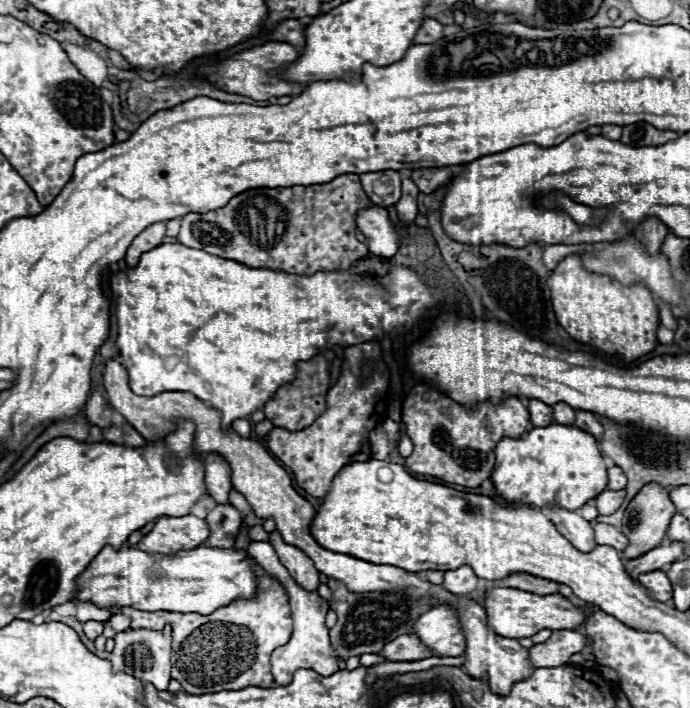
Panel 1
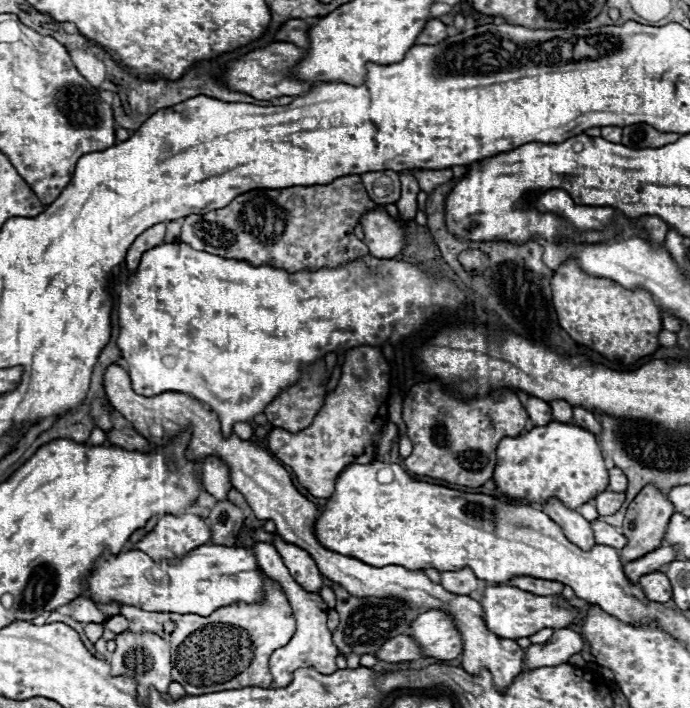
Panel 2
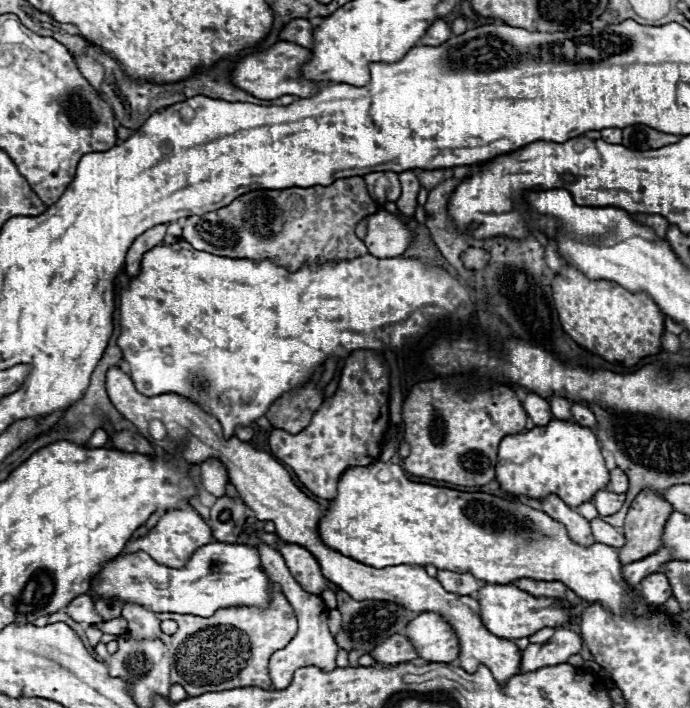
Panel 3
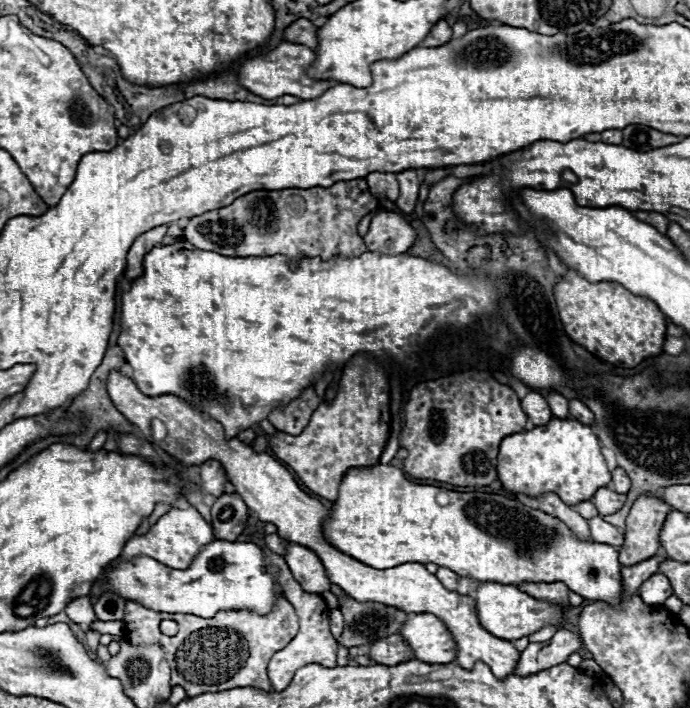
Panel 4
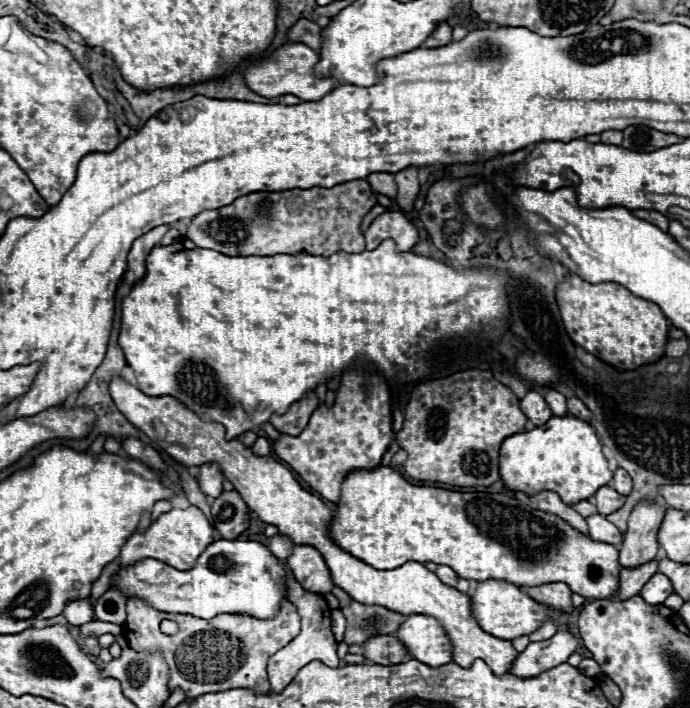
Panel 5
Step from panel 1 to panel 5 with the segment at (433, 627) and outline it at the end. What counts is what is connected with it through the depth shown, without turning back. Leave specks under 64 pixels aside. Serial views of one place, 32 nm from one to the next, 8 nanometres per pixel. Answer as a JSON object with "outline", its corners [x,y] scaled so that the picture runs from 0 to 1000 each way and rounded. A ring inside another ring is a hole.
{"outline":[[[594,870],[588,879],[583,879],[574,898],[586,907],[603,932],[620,941],[641,941],[655,935],[655,907],[638,879],[626,870]]]}

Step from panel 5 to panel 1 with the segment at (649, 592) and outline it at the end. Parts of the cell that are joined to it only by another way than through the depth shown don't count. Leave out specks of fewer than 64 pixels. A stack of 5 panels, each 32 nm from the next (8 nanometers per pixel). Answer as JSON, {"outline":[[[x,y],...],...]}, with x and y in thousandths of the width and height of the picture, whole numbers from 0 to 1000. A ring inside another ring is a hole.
{"outline":[[[948,805],[948,808],[936,808],[936,811],[928,811],[925,814],[925,822],[942,833],[942,839],[957,847],[957,850],[965,850],[974,845],[974,828],[971,828],[971,819],[965,814],[965,808],[959,805]]]}

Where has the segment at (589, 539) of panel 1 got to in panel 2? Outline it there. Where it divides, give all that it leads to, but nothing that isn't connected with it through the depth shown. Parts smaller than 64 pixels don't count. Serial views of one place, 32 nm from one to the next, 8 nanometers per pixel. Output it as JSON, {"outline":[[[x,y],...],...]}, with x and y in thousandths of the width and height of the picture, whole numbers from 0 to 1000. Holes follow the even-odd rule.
{"outline":[[[797,706],[794,712],[788,712],[788,720],[803,737],[809,737],[809,743],[814,743],[820,760],[826,760],[826,766],[832,766],[838,774],[855,777],[864,768],[855,737],[838,723],[823,720],[809,706]]]}

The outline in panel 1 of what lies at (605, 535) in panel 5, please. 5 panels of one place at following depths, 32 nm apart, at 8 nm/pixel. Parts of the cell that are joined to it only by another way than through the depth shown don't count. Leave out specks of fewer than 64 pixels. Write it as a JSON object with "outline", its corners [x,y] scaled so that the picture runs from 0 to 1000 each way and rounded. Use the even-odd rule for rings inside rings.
{"outline":[[[867,740],[861,743],[864,749],[864,766],[867,768],[878,768],[878,771],[887,771],[893,777],[904,777],[910,771],[910,760],[890,743],[884,740]]]}

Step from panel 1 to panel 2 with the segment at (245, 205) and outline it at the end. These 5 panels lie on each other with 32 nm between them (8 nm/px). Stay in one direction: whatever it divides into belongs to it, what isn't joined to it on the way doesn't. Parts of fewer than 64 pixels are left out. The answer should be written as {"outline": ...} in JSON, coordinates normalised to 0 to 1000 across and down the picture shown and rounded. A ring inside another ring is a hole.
{"outline":[[[507,246],[470,263],[362,268],[325,294],[270,305],[258,339],[322,364],[354,367],[365,376],[391,373],[420,387],[490,379],[533,359],[533,347],[519,345],[513,333],[519,302],[533,297],[533,291],[519,297],[519,251]]]}

